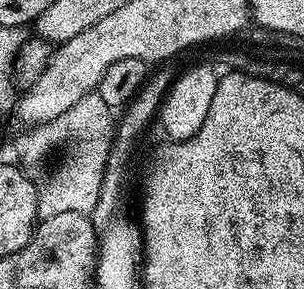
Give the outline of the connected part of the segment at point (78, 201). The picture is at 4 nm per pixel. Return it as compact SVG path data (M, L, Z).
M96 91L87 93L83 99L73 103L73 107L65 111L65 115L44 125L28 128L28 133L20 135L18 160L24 166L37 164L50 149L55 149L58 145L71 145L67 158L60 163L59 170L51 177L51 182L45 187L42 186L39 194L40 218L50 219L53 215L62 215L68 211L79 211L88 215L93 213L98 205L98 196L101 195L107 152L111 150L116 126L113 110Z

